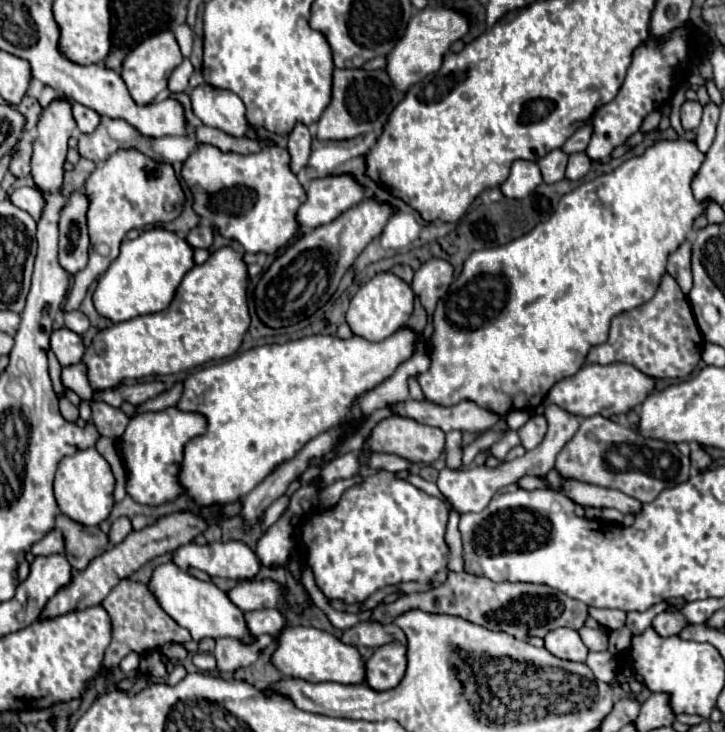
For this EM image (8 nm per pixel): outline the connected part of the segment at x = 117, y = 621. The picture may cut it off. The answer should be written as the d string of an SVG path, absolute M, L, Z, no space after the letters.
M122 579L122 583L118 583L110 595L102 601L102 607L108 611L110 621L112 621L112 641L104 653L104 661L100 669L110 669L110 667L118 667L118 663L130 653L136 651L138 655L146 653L146 651L154 651L166 643L184 643L190 641L190 631L186 631L184 627L180 627L172 617L168 617L160 605L156 603L154 595L150 593L150 589L142 583L130 581L130 579Z

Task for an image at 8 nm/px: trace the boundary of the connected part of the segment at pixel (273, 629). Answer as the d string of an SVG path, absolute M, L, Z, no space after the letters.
M264 609L264 611L246 611L246 627L250 635L276 635L284 625L286 625L286 615L278 609Z

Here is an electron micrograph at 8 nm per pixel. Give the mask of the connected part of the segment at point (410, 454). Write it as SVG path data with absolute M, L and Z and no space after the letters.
M392 415L388 419L382 419L374 429L372 435L366 439L362 451L368 453L388 453L388 455L398 455L410 463L424 463L432 465L444 451L444 431L438 427L428 427L422 425L414 419L406 419L400 415Z

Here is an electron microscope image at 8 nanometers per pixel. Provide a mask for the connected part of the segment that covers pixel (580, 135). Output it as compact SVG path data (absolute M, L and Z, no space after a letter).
M586 123L582 125L566 143L564 143L564 151L570 155L570 153L578 153L578 151L584 151L590 143L590 137L592 137L592 125Z

